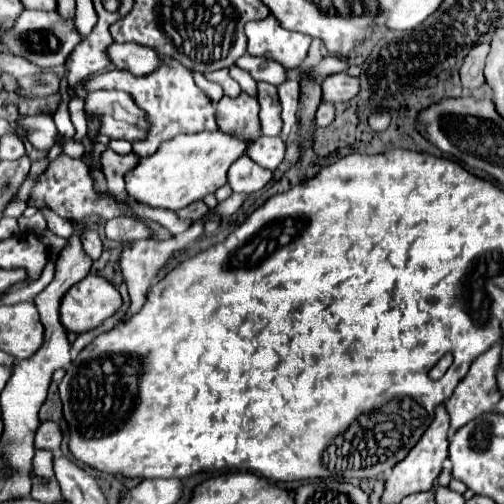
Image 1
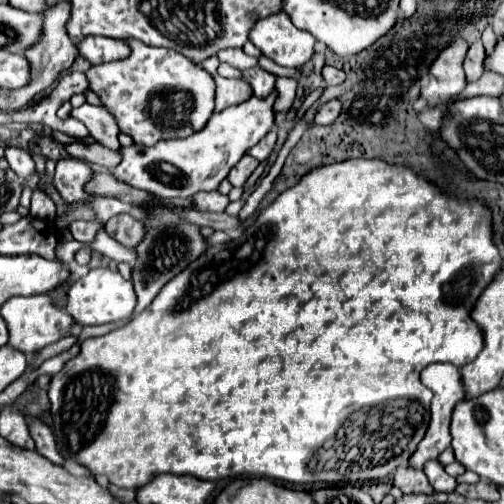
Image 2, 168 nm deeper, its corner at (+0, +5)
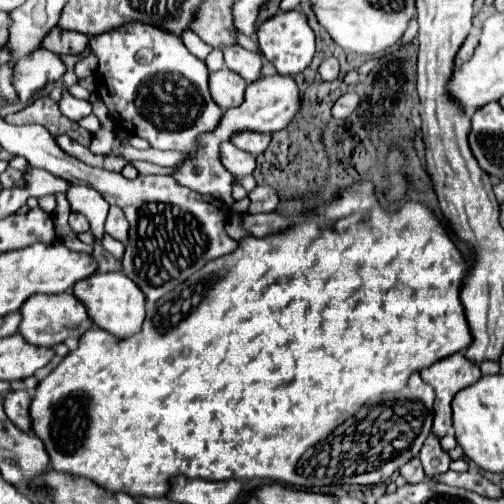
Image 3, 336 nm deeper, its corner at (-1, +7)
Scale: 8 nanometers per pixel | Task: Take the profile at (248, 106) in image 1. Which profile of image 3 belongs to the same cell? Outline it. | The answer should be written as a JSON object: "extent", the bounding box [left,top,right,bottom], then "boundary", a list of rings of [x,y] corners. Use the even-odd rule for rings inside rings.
{"extent":[209,68,247,110],"boundary":[[[229,68],[211,72],[211,76],[209,76],[211,96],[223,110],[227,110],[231,106],[239,106],[243,102],[245,88],[247,88],[247,82],[239,74],[231,72]]]}

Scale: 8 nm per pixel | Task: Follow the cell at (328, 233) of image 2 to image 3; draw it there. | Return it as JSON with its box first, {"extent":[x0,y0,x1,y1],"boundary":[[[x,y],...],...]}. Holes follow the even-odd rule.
{"extent":[31,180,473,496],"boundary":[[[359,180],[347,188],[341,188],[335,196],[335,200],[325,202],[321,208],[317,208],[317,214],[307,216],[303,222],[297,222],[289,228],[285,228],[283,232],[275,232],[271,236],[263,236],[263,238],[255,238],[255,236],[245,236],[239,240],[239,246],[225,254],[219,256],[215,260],[211,260],[207,266],[203,266],[195,276],[191,276],[189,280],[185,280],[183,284],[179,284],[177,288],[173,288],[171,294],[163,296],[163,300],[157,300],[153,306],[147,306],[147,318],[143,320],[143,326],[137,334],[129,336],[129,338],[119,338],[115,334],[109,334],[107,330],[101,328],[91,328],[87,330],[81,338],[79,338],[79,348],[71,354],[67,354],[37,386],[37,394],[35,400],[31,402],[31,418],[33,418],[33,430],[35,434],[43,440],[47,454],[51,456],[51,466],[59,472],[69,472],[73,476],[85,476],[91,478],[93,482],[97,482],[99,486],[113,490],[113,492],[125,492],[131,496],[165,496],[169,490],[169,480],[175,474],[183,474],[187,478],[203,478],[203,480],[229,480],[229,478],[271,478],[271,480],[279,480],[279,482],[287,482],[293,486],[301,486],[301,488],[317,488],[317,486],[329,486],[329,484],[379,484],[391,478],[391,474],[395,470],[399,470],[405,462],[409,462],[411,458],[415,458],[423,446],[423,440],[427,440],[429,432],[431,432],[431,422],[433,422],[433,400],[435,400],[435,392],[431,386],[427,386],[427,382],[421,380],[419,372],[427,366],[431,366],[433,362],[439,362],[455,352],[463,352],[471,346],[473,336],[463,312],[463,304],[459,300],[459,292],[463,286],[463,280],[469,272],[469,262],[465,258],[465,254],[457,248],[457,244],[453,242],[453,238],[449,236],[449,232],[443,228],[443,224],[439,222],[439,218],[433,214],[431,208],[427,208],[421,202],[413,202],[407,200],[399,210],[389,212],[385,210],[379,200],[375,198],[375,184],[369,180]]]}

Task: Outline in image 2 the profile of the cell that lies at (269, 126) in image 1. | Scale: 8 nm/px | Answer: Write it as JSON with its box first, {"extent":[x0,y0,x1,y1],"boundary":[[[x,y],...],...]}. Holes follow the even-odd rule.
{"extent":[242,66,276,96],"boundary":[[[254,66],[254,68],[248,68],[248,70],[242,70],[242,78],[252,86],[254,94],[256,96],[266,96],[270,94],[270,90],[274,90],[274,82],[276,82],[276,76],[262,70],[260,66]]]}

